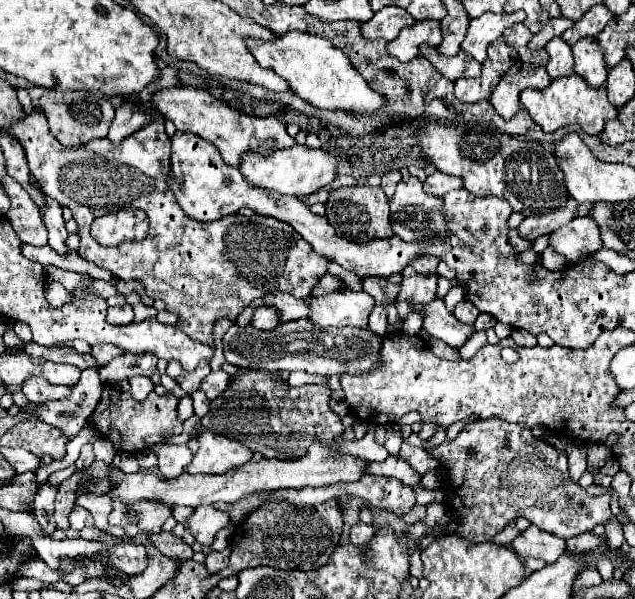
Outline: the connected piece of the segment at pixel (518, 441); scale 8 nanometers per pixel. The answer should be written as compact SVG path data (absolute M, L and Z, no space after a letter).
M496 417L478 419L478 421L468 423L458 433L456 439L446 439L438 447L428 449L428 453L440 463L440 469L444 475L454 477L454 479L446 479L446 485L444 485L446 507L448 507L448 513L454 515L458 523L456 535L472 543L490 541L490 537L500 533L516 517L524 517L536 527L548 533L554 533L562 539L590 531L594 525L606 523L612 517L610 494L589 496L576 481L570 479L566 454L554 449L544 440L534 437L532 431L522 425L512 425Z

